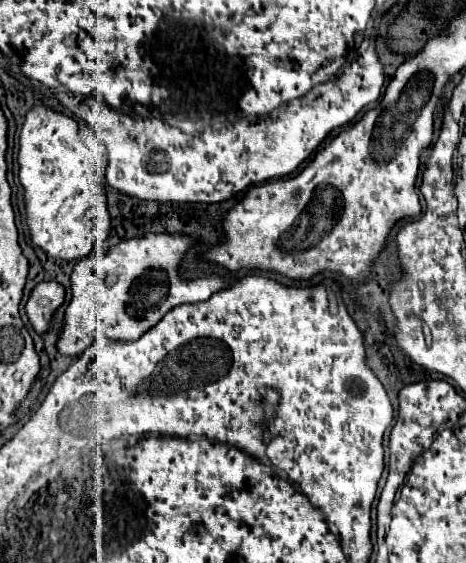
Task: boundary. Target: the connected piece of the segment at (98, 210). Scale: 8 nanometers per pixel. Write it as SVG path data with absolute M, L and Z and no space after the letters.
M43 106L27 114L19 146L19 180L25 188L31 240L51 258L85 258L95 242L107 240L111 230L105 198L105 148L93 146L89 150L79 140L77 122L73 118Z

